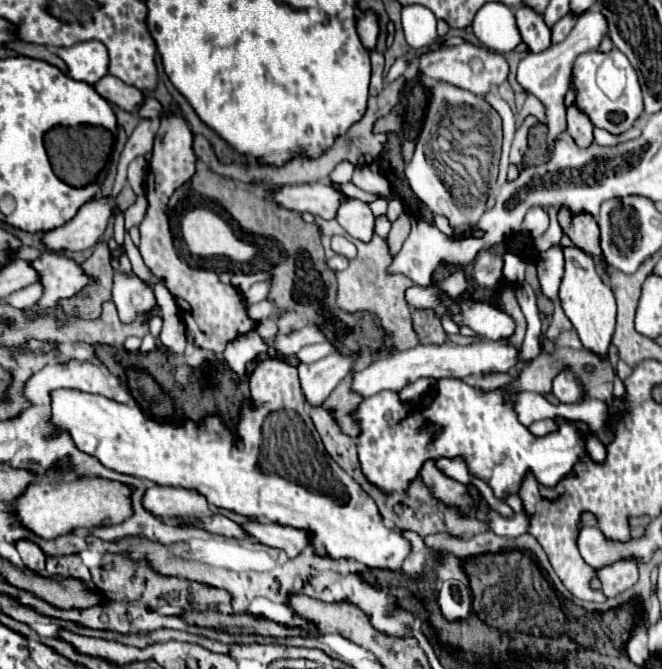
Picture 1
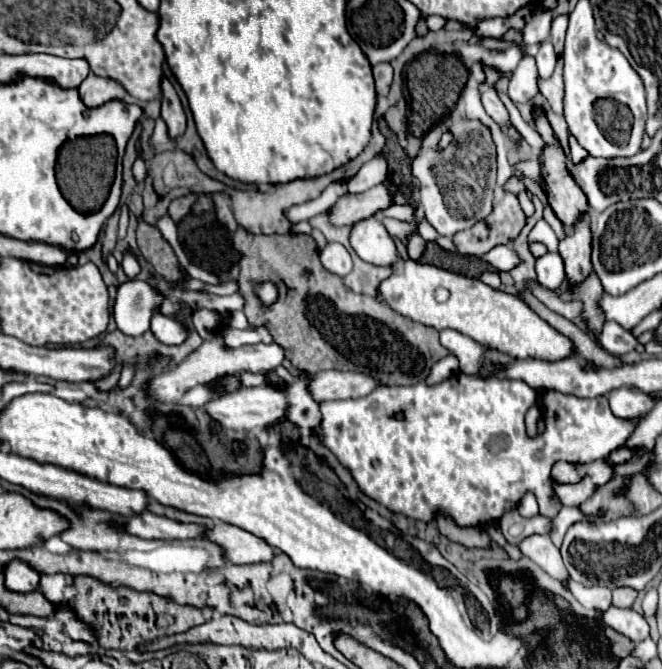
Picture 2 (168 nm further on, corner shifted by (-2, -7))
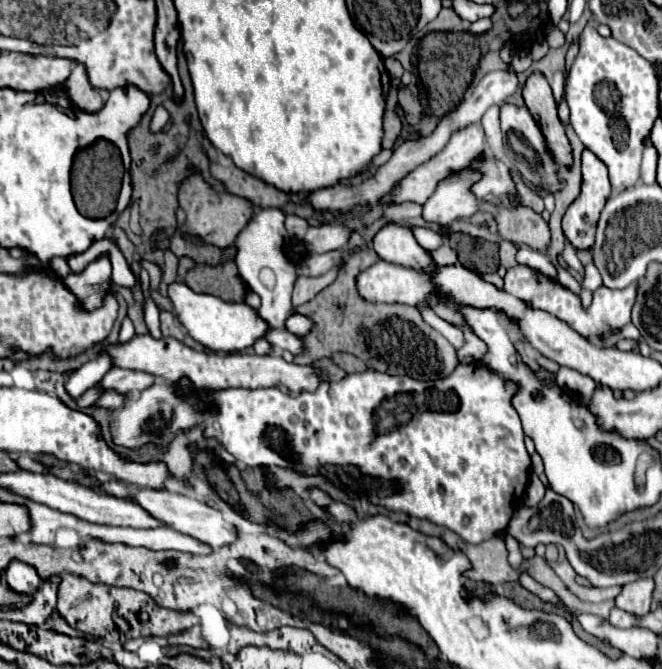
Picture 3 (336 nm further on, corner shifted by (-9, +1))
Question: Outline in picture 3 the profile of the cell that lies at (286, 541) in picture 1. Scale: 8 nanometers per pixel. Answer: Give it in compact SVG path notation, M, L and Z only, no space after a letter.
M108 481L108 483L102 483L102 491L108 493L108 495L116 495L116 497L122 497L122 499L132 499L134 503L142 505L152 517L156 517L158 521L166 523L168 527L180 531L180 533L186 533L186 535L192 535L194 539L210 545L212 549L220 549L224 545L230 545L236 541L236 527L232 523L228 523L222 513L218 509L212 509L208 507L206 503L200 503L192 497L186 497L186 495L180 495L180 493L174 493L174 491L168 491L168 489L162 489L162 491L156 491L156 489L130 489L126 483L122 481Z

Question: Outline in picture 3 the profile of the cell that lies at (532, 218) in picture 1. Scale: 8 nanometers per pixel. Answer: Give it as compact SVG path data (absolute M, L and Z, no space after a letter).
M568 241L566 242L566 245L561 254L564 258L567 266L576 268L576 270L579 272L579 274L583 277L584 267L576 255L576 250Z

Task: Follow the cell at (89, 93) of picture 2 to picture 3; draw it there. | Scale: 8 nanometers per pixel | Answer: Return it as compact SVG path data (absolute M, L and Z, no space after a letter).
M82 63L74 65L68 81L64 81L58 87L68 93L72 105L76 105L78 109L84 109L84 111L92 113L92 111L98 111L102 107L102 95L90 85L86 67Z

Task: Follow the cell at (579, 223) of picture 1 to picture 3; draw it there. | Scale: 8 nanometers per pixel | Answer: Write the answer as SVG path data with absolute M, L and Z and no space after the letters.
M540 73L530 75L524 85L522 97L526 101L528 111L532 113L532 117L540 125L542 135L546 139L546 145L548 145L554 161L558 165L572 167L572 161L574 161L572 147L570 147L570 141L564 133L564 125L558 119L556 101L554 101L552 89L550 89L548 81L544 79L544 75L540 75Z

